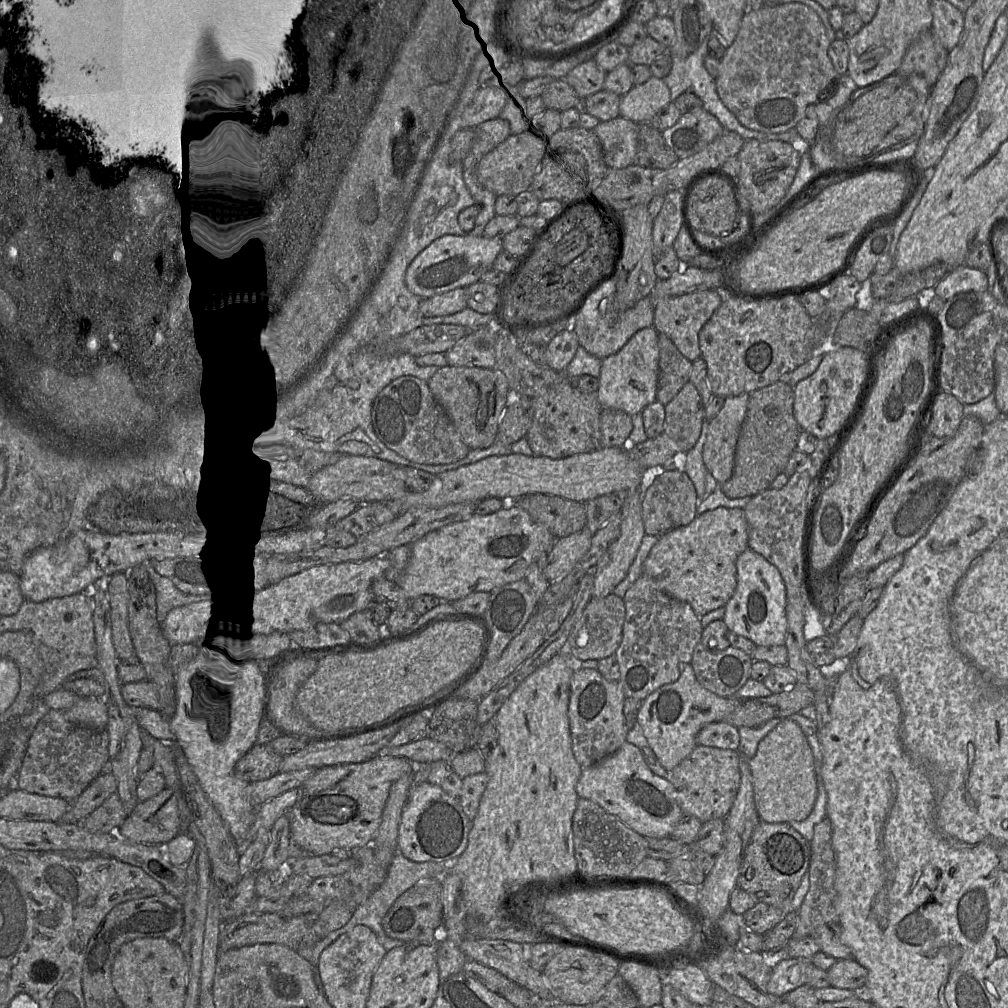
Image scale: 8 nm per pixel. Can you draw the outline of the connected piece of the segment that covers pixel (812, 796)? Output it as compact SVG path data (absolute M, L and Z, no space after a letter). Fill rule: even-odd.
M790 718L782 719L758 744L755 755L749 759L755 806L761 821L789 823L803 821L812 813L817 795L817 776L814 758L806 736L799 725Z

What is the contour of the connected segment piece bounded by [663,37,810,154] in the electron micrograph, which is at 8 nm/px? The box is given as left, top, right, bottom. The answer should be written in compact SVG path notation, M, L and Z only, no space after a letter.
M708 37L702 42L697 50L692 52L685 58L672 57L673 65L670 73L663 78L664 82L670 89L670 95L672 101L674 101L680 94L685 91L696 94L703 102L703 108L714 115L719 122L723 125L725 130L731 130L738 133L744 140L756 139L759 141L779 140L790 143L792 147L799 152L803 153L805 150L809 150L809 142L806 142L798 134L795 128L789 129L781 133L764 133L755 130L751 130L742 125L736 116L723 104L717 91L716 81L709 72L706 70L704 65L704 59L708 55Z

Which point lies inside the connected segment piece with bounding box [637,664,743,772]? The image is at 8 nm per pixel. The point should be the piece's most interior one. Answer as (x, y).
(671, 717)

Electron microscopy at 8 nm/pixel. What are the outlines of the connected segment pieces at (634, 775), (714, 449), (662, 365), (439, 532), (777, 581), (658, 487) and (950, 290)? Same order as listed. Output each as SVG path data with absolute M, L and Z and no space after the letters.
M627 741L610 756L588 768L583 768L576 791L579 798L598 804L645 838L670 837L683 814L675 799L675 790L671 782L655 775L647 766L640 749Z
M748 394L725 398L719 413L707 424L703 461L719 484L727 482L732 476L736 444L747 403Z
M658 333L659 373L657 401L666 406L690 380L692 362L663 333Z
M513 505L485 516L474 515L463 521L441 527L410 545L408 563L398 583L409 602L422 595L433 595L450 603L474 592L488 592L524 578L532 562L546 555L556 537L542 524L535 522L523 509Z
M751 548L739 555L736 570L737 587L725 605L725 624L730 631L750 639L757 646L784 645L788 629L787 591L780 571Z
M664 470L646 489L642 500L642 519L645 533L662 536L676 528L690 524L697 514L698 495L685 471Z
M967 265L954 268L930 290L930 295L937 295L946 301L965 292L988 292L985 271Z

